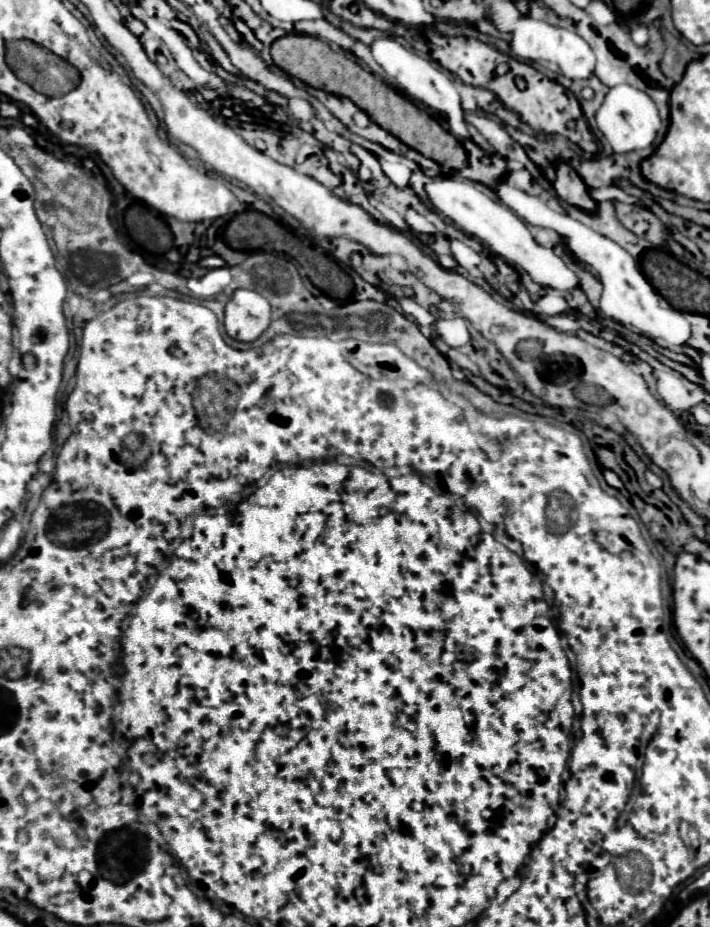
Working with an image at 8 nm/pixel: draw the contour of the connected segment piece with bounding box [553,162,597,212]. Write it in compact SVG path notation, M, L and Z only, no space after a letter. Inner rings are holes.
M561 162L557 166L557 178L555 178L553 186L555 186L555 192L559 194L559 198L569 202L571 206L577 206L585 212L595 212L597 204L589 196L589 188L583 184L583 180L577 176L577 172L567 162Z

